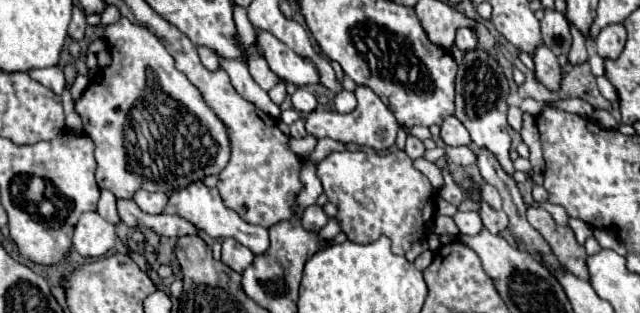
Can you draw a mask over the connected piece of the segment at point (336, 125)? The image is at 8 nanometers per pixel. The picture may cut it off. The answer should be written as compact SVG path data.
M357 86L355 96L357 96L357 108L351 114L337 114L337 112L323 112L323 110L311 112L307 116L307 132L315 138L329 136L329 138L341 140L345 144L361 144L361 146L371 146L375 150L385 150L385 148L393 146L399 124L397 124L395 116L389 112L389 108L367 86Z

